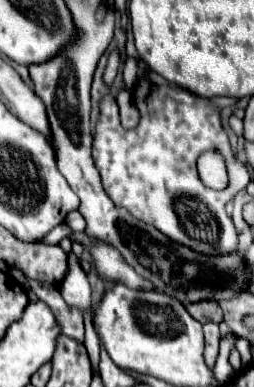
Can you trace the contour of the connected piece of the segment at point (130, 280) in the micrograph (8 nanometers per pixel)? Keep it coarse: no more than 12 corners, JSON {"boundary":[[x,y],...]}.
{"boundary":[[85,232],[72,237],[89,245],[101,279],[125,281],[131,289],[153,289],[105,243],[93,245]]}

